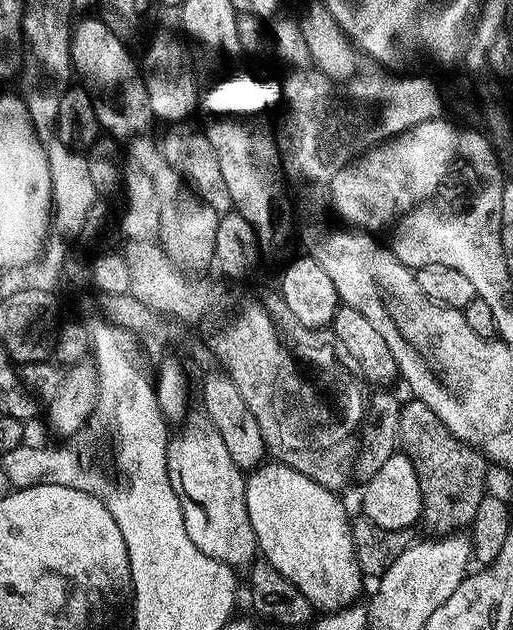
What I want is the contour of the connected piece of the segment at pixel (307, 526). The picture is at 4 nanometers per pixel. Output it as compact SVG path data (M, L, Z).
M277 462L265 463L262 467L253 471L247 477L244 485L244 497L246 498L246 510L250 514L250 526L254 526L254 534L259 551L262 553L263 559L272 565L274 570L278 570L283 576L294 586L298 586L298 590L302 590L302 594L312 603L313 609L319 610L324 614L333 614L343 612L355 605L356 600L360 596L360 580L362 581L362 573L358 562L356 561L356 551L352 545L352 526L350 523L350 515L344 509L344 504L337 493L324 489L318 482L312 481L306 474L299 473L298 470L292 469L290 466Z

